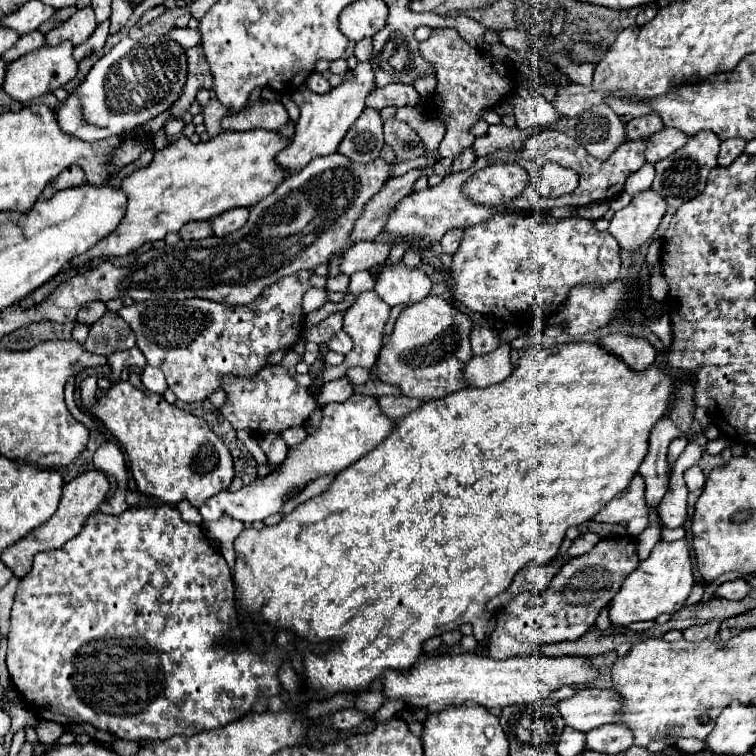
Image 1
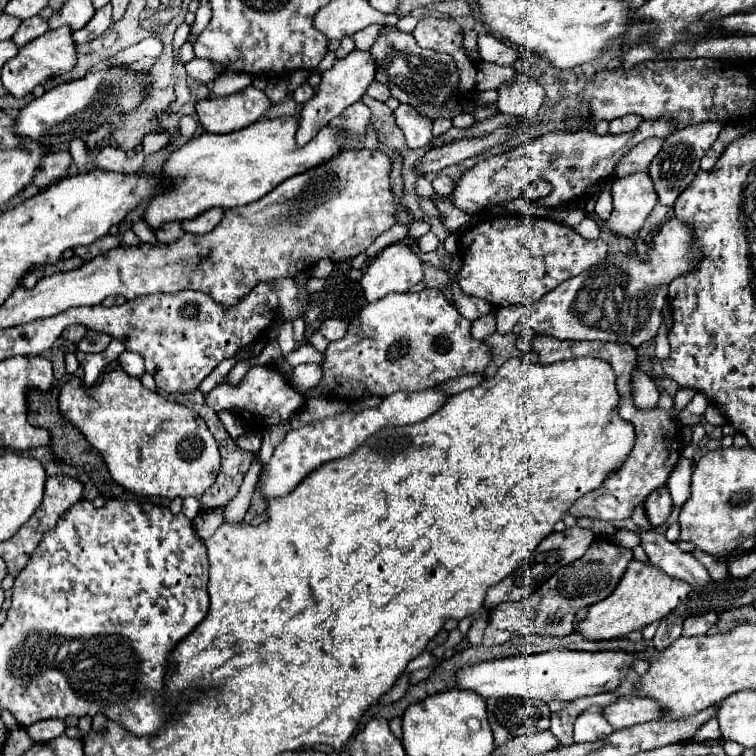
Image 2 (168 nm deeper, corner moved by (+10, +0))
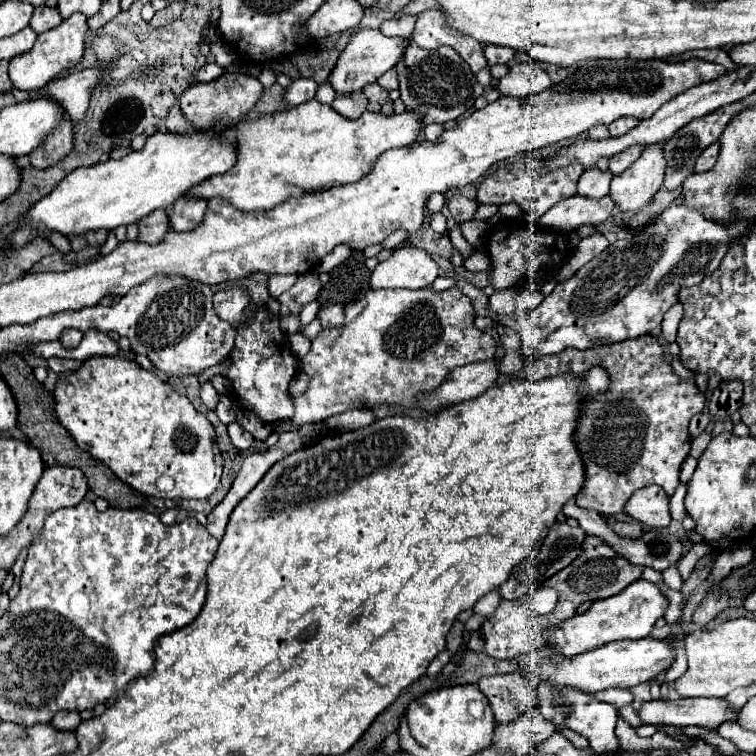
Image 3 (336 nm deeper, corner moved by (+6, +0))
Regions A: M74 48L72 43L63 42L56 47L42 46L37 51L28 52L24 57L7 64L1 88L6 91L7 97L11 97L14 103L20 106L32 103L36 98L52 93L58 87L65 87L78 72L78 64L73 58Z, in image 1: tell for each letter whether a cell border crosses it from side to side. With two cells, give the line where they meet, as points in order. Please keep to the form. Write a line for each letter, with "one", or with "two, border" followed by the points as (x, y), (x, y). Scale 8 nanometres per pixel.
A: one

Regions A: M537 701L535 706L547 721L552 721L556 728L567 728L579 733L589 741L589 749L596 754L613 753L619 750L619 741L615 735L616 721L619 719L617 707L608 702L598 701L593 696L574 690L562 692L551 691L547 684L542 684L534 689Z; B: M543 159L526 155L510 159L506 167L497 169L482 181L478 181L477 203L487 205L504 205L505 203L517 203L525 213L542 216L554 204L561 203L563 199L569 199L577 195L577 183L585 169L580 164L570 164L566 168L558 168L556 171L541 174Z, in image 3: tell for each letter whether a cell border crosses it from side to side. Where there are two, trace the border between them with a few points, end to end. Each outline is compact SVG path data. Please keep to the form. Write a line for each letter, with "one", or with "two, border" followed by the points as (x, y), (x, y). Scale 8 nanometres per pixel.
A: one
B: one

